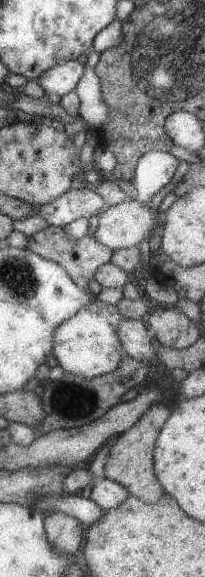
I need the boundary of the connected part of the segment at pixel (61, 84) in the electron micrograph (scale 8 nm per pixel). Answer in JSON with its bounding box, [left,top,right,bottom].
[35,60,85,97]

